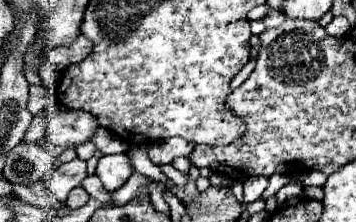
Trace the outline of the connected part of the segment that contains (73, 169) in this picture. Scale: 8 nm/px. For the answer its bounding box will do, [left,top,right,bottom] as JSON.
[49,159,87,201]

